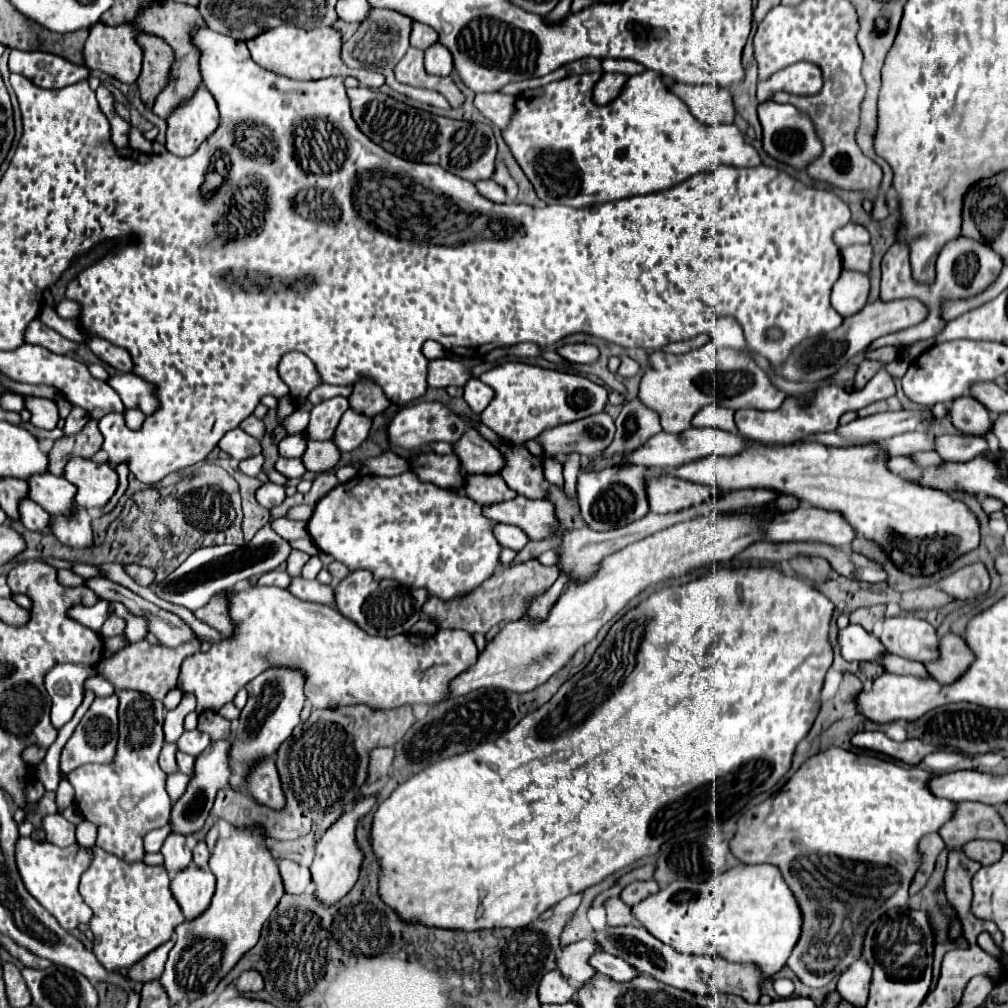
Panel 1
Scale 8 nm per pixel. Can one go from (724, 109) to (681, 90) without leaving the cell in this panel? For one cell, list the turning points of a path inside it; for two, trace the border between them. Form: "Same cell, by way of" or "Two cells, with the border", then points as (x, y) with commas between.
Same cell, by way of (689, 92)

